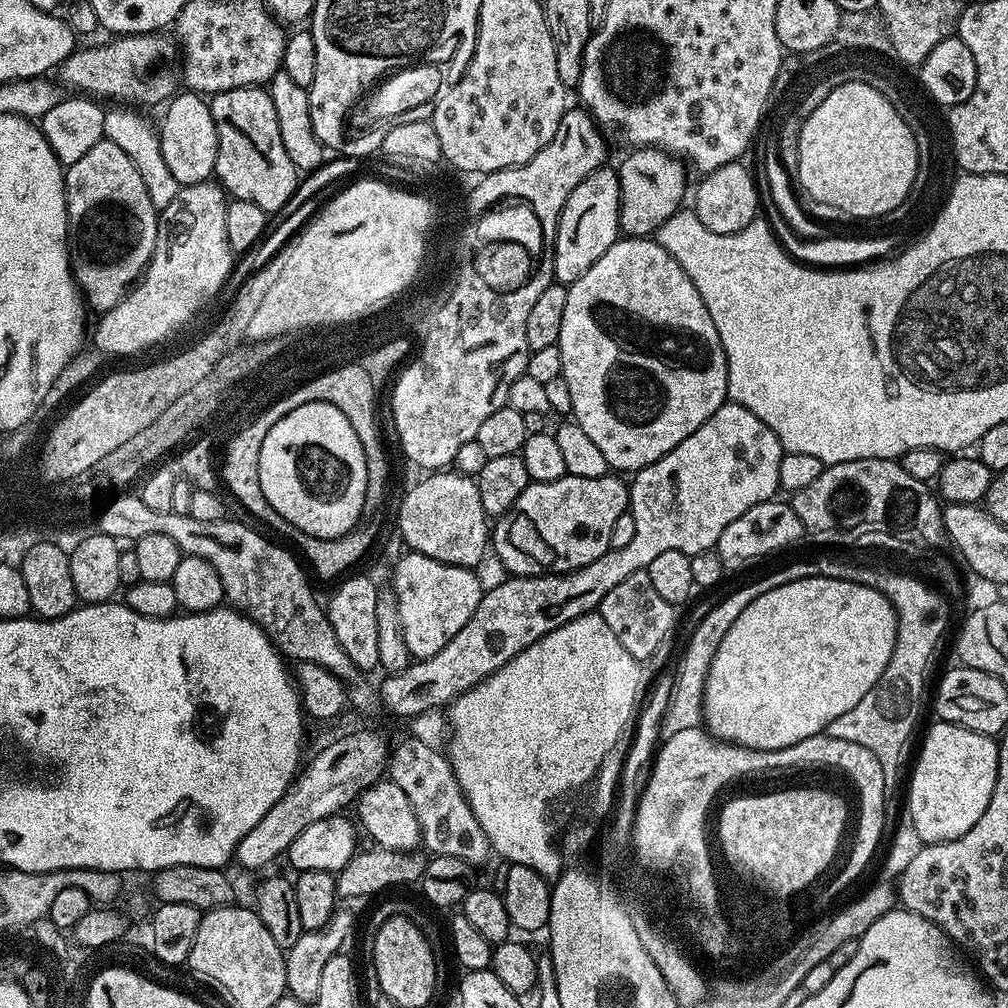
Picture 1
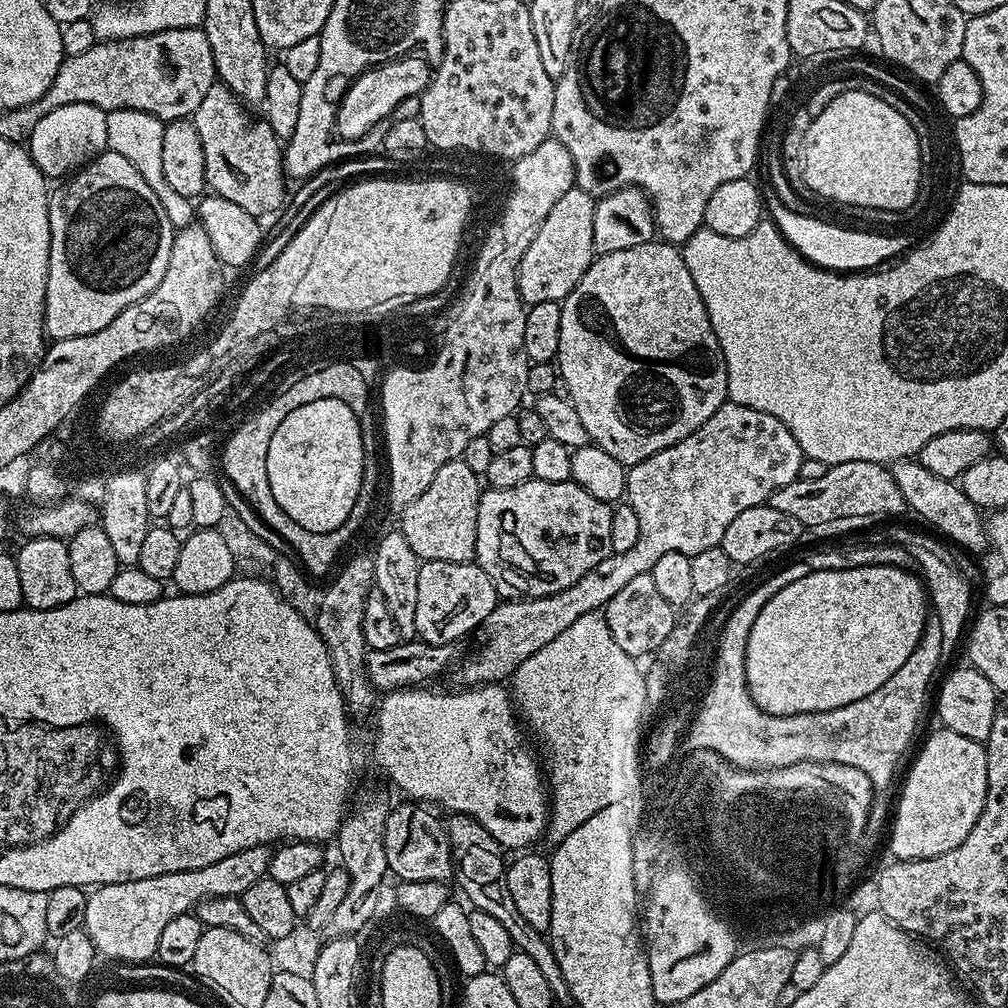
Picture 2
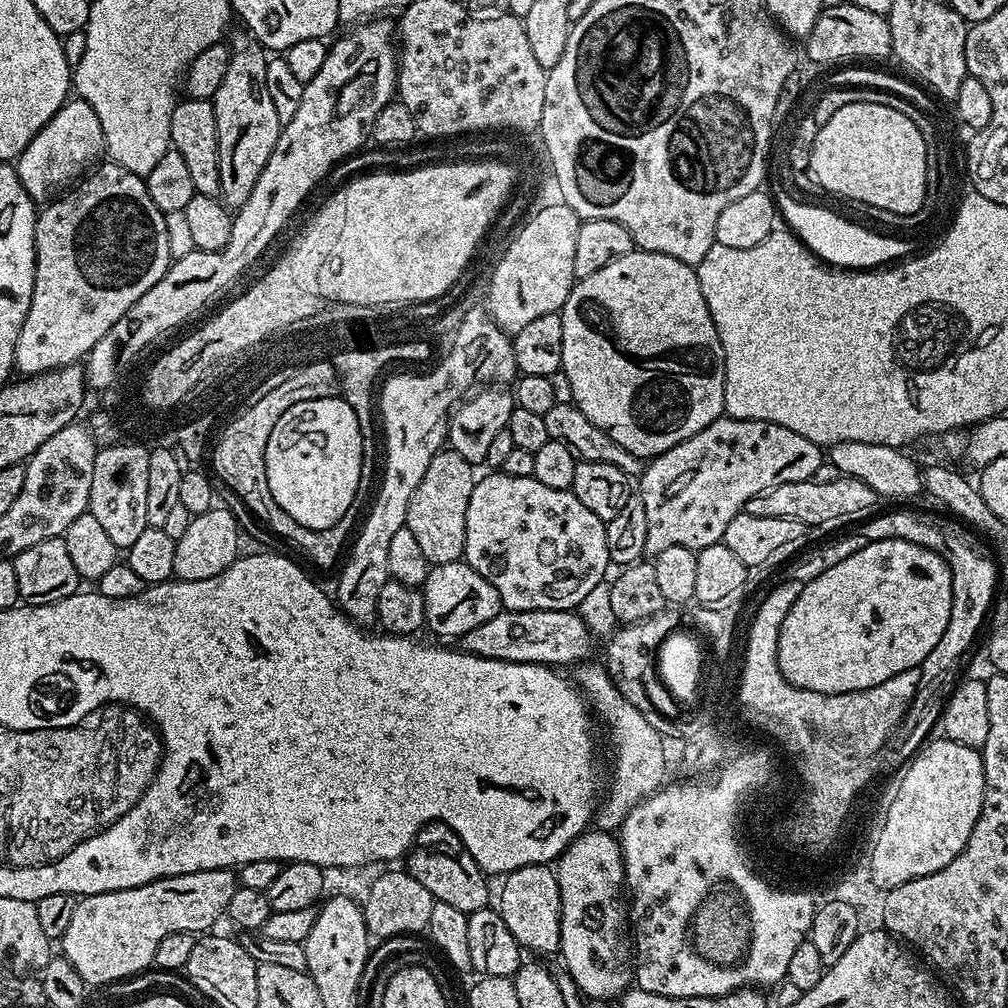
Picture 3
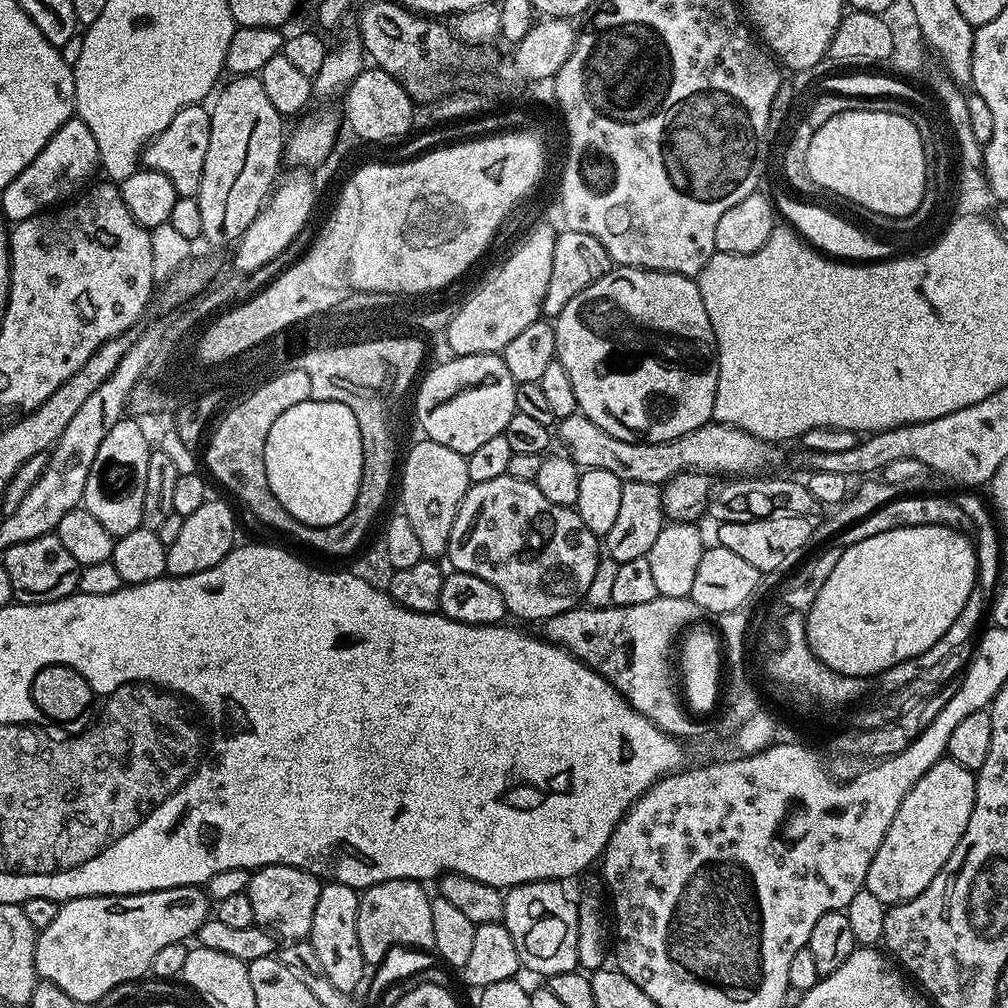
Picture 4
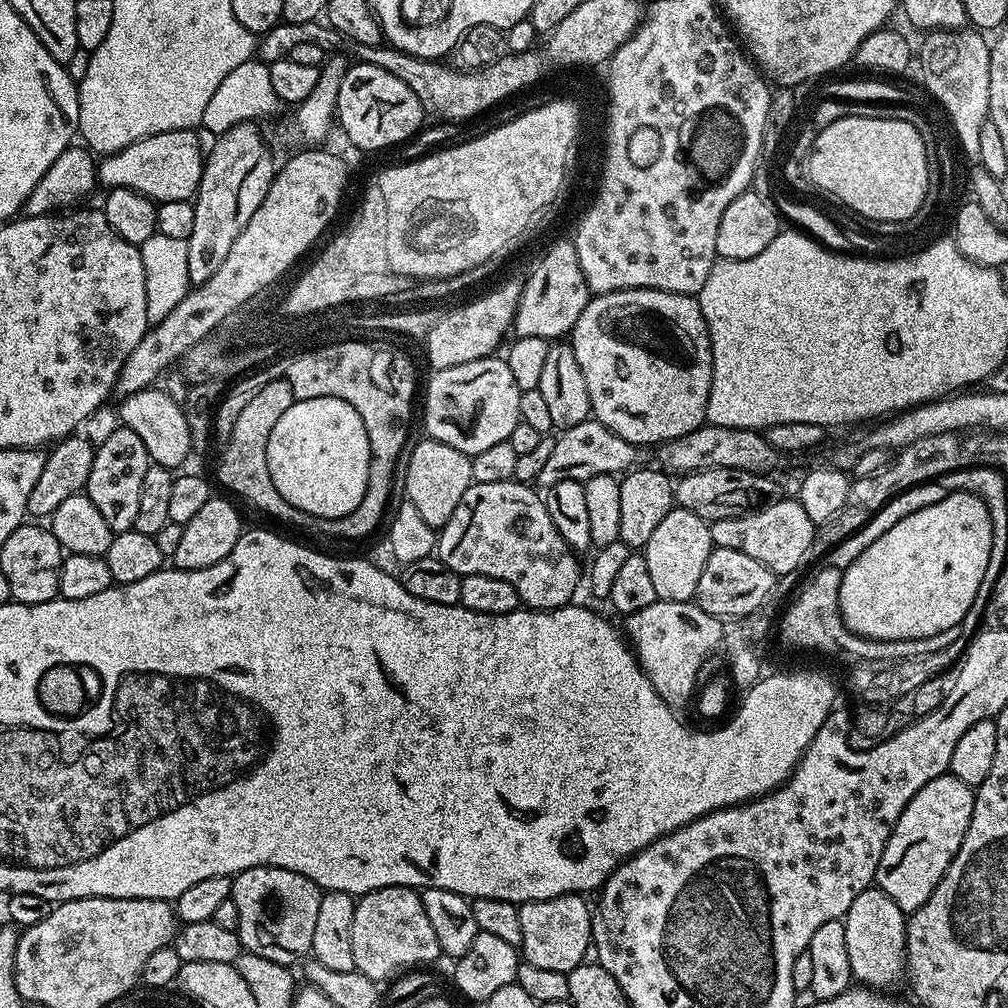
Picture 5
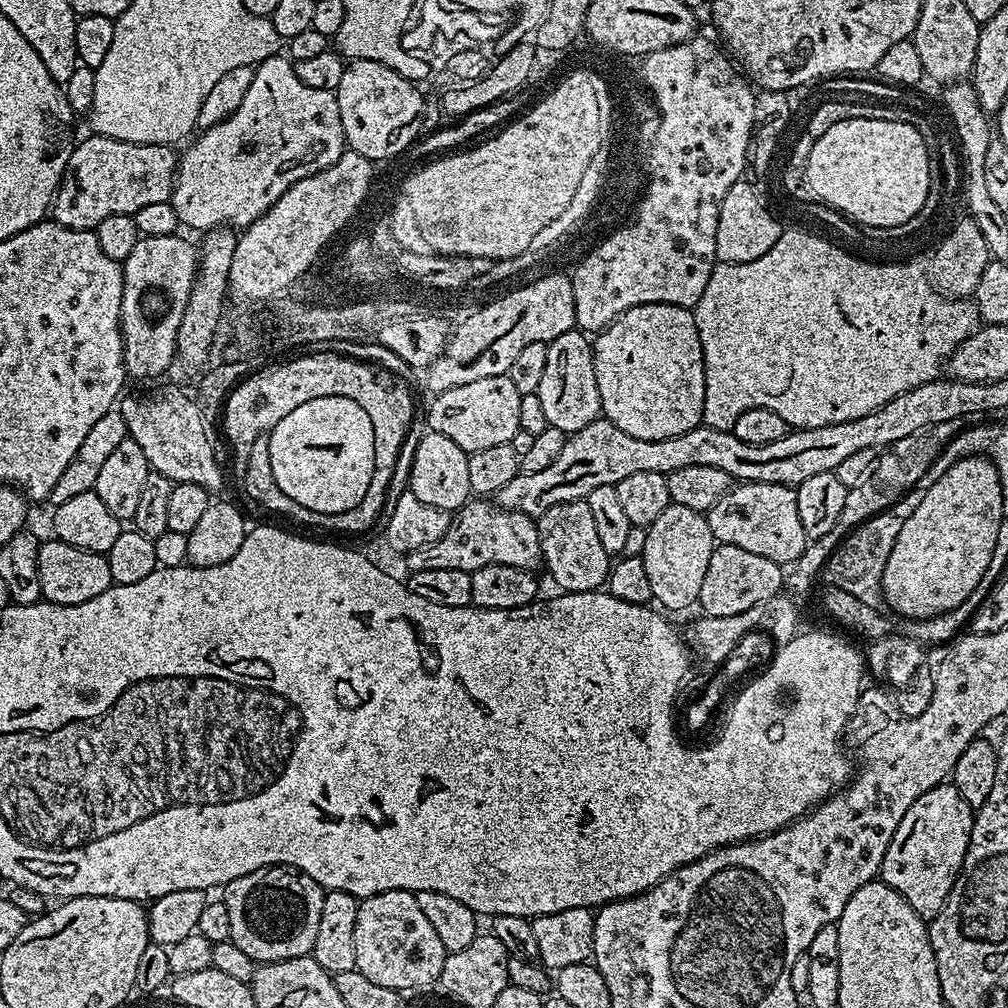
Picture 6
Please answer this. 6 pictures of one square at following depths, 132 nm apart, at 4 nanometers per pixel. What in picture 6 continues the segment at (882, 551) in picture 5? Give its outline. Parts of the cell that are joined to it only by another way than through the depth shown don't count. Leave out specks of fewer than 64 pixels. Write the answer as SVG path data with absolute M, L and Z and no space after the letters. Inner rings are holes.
M983 455L968 456L954 462L934 486L923 491L923 495L922 502L915 507L914 514L904 522L894 540L881 578L883 603L898 615L909 616L915 622L946 614L970 597L990 566L1003 516L1002 482L992 461Z

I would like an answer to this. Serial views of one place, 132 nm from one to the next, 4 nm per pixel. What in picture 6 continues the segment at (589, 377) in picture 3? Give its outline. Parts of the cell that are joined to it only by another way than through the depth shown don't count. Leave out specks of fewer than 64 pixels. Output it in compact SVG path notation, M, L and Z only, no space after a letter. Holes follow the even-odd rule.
M647 304L634 306L609 324L595 337L594 378L598 378L598 394L603 419L609 420L618 430L626 430L633 438L674 438L686 430L701 427L704 419L704 355L698 338L698 326L691 308L673 304Z

